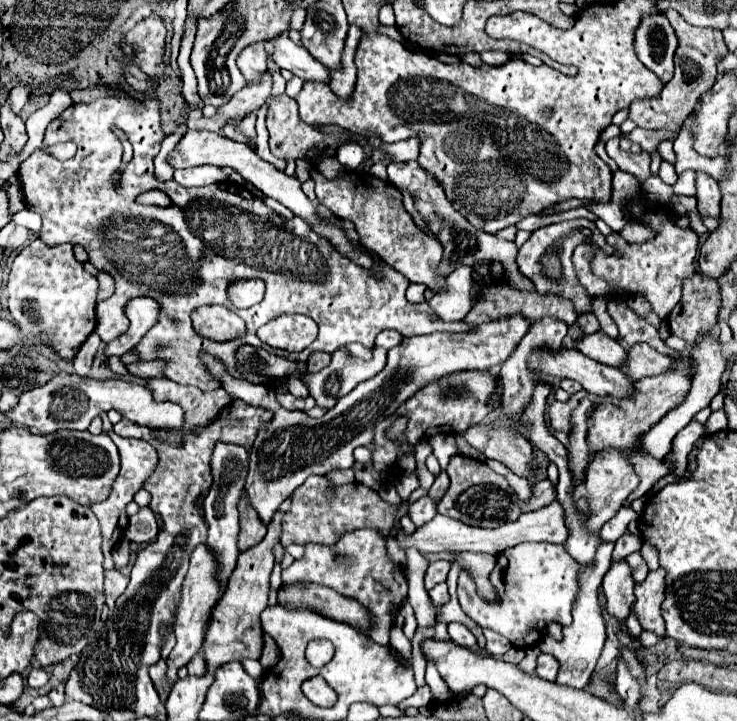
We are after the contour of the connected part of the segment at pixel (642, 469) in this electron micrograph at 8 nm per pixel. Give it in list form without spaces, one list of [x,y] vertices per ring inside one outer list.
[[[636,455],[636,457],[632,459],[632,463],[634,463],[636,473],[640,475],[642,481],[640,481],[640,487],[638,487],[638,489],[636,489],[624,503],[632,501],[632,499],[636,499],[636,497],[646,495],[658,479],[662,479],[664,475],[670,473],[670,467],[668,467],[668,465],[664,465],[660,459],[652,459],[652,457],[648,457],[648,455]]]

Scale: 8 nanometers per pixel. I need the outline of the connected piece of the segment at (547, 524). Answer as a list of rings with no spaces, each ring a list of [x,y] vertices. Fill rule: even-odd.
[[[556,501],[556,503],[550,503],[542,509],[536,509],[536,511],[528,511],[528,513],[522,513],[520,519],[512,521],[512,523],[504,523],[500,525],[498,529],[484,529],[484,527],[472,527],[472,525],[466,525],[458,519],[452,519],[452,517],[446,517],[446,515],[436,515],[432,521],[428,521],[426,525],[418,527],[414,533],[404,533],[404,529],[400,527],[396,531],[396,535],[390,535],[390,533],[382,533],[384,541],[388,539],[394,539],[402,549],[408,549],[408,547],[414,547],[418,549],[420,553],[440,553],[440,551],[480,551],[480,553],[490,553],[490,555],[498,555],[500,551],[508,549],[508,547],[514,547],[518,543],[524,543],[524,541],[550,541],[550,543],[566,543],[568,539],[568,527],[566,527],[566,521],[564,521],[564,507]]]

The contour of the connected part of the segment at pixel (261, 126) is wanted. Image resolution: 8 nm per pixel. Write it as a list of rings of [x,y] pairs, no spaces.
[[[268,103],[264,104],[257,111],[257,121],[256,121],[256,133],[257,137],[254,141],[254,150],[259,155],[260,158],[272,163],[277,169],[284,171],[286,168],[286,162],[282,159],[275,157],[269,147],[268,147],[268,131],[266,129],[266,114],[268,112]]]

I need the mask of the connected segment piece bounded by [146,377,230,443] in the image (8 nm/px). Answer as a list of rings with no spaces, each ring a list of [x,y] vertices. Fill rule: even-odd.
[[[150,379],[146,385],[156,399],[170,399],[184,407],[184,427],[180,431],[156,431],[162,441],[178,443],[180,437],[196,427],[208,425],[216,419],[216,413],[230,403],[230,395],[220,387],[214,391],[200,391],[198,387],[184,387],[170,379]]]

